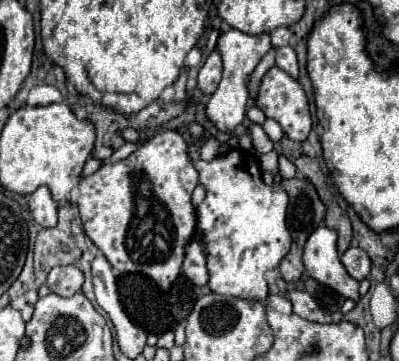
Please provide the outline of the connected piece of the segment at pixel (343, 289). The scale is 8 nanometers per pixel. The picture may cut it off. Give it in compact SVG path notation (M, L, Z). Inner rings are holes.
M319 225L307 239L303 251L303 263L307 273L319 283L335 289L339 295L357 301L359 281L349 277L337 251L337 233L325 225Z

